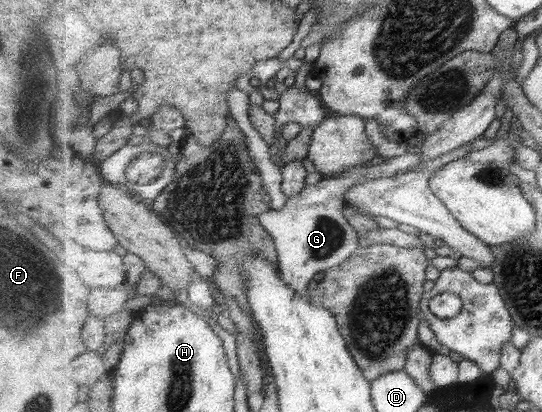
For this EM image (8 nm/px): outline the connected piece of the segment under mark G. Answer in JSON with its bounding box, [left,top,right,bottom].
[260,150,422,299]

